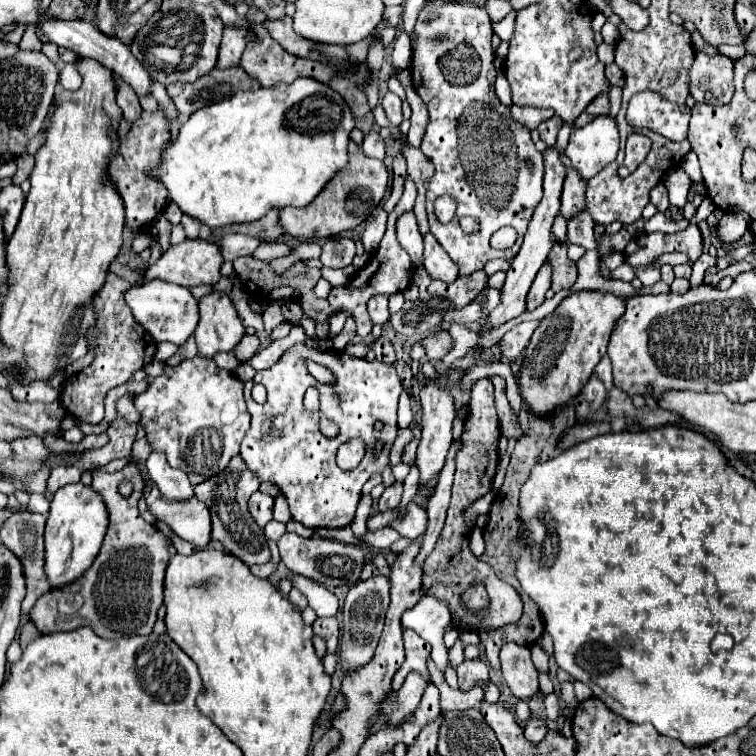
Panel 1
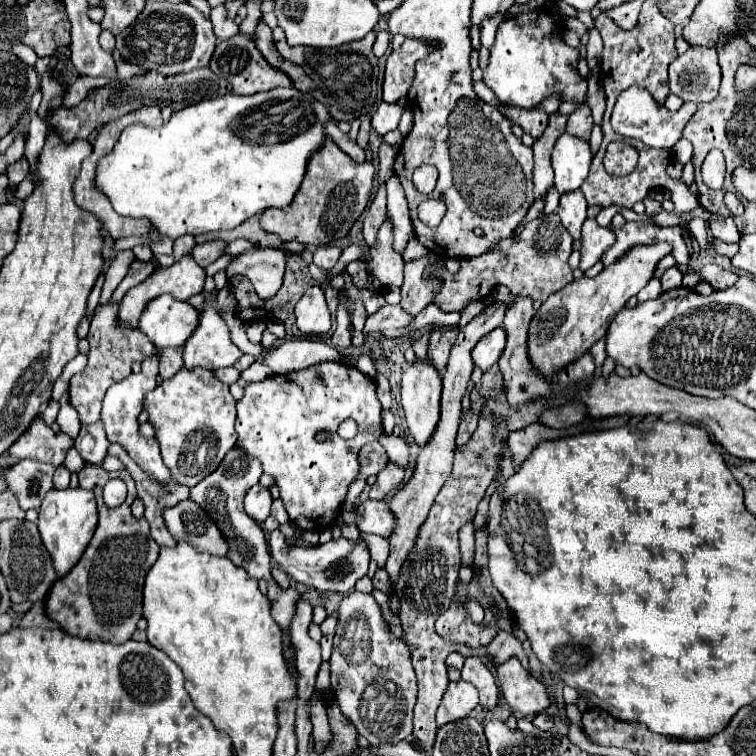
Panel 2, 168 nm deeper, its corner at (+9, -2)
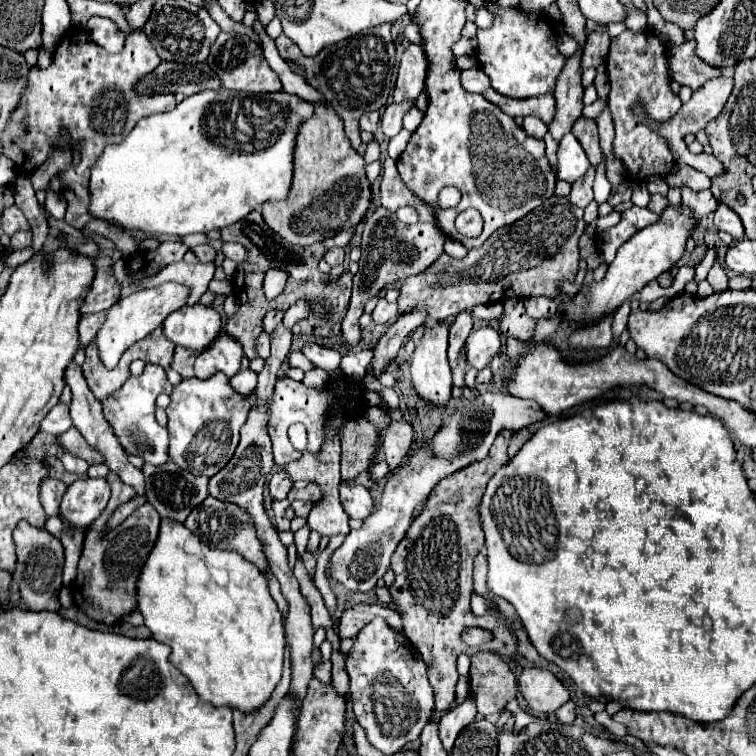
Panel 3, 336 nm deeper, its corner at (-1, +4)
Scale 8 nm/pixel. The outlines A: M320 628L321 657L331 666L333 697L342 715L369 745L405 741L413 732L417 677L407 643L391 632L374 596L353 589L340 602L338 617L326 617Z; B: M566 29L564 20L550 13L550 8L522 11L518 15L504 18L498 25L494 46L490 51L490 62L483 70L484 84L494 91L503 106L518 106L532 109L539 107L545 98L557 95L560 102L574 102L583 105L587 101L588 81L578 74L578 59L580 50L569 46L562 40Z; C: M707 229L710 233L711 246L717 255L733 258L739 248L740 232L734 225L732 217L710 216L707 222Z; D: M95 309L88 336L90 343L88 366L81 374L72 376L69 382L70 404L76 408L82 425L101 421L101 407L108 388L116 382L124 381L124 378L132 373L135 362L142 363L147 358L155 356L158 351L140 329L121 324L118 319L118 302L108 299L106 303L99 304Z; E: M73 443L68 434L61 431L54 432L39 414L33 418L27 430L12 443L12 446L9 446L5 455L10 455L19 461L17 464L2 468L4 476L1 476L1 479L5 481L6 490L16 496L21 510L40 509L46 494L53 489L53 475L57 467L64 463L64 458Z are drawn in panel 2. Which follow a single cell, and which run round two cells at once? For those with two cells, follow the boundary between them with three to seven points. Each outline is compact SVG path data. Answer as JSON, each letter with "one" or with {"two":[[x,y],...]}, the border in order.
{"A":{"two":[[337,618],[332,641],[328,663]]},"B":"one","C":{"two":[[712,238],[716,237],[722,241],[738,243]]},"D":"one","E":{"two":[[19,459],[28,456],[57,466]]}}

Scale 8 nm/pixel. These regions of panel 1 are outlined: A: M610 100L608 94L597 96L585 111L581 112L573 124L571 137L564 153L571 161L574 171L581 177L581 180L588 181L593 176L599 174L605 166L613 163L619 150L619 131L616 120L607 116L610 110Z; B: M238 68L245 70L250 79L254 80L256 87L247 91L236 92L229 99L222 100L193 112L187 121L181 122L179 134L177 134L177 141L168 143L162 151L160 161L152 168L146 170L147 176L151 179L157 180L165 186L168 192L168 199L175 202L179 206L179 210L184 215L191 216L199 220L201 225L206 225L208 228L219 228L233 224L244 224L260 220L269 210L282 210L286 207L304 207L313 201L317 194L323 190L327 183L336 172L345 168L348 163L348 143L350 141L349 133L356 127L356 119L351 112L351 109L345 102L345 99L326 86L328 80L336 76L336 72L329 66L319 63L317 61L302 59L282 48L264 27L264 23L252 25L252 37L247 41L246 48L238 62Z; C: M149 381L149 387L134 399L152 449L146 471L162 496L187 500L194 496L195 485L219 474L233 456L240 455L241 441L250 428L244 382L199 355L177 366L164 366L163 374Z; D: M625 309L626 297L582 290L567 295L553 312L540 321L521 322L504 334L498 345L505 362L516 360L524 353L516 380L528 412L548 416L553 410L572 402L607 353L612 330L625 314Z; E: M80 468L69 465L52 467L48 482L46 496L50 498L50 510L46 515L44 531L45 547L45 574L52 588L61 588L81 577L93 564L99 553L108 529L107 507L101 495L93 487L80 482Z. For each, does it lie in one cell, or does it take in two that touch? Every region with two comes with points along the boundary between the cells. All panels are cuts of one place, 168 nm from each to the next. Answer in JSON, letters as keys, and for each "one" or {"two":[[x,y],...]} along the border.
{"A":{"two":[[606,116],[598,115],[586,124],[574,127]]},"B":{"two":[[325,83],[312,77],[299,77],[289,83],[278,82],[268,87],[257,86]]},"C":{"two":[[152,451],[161,451],[166,461],[173,467],[180,469],[194,486]]},"D":{"two":[[539,321],[526,343],[524,352]]},"E":{"two":[[79,482],[65,484],[50,498]]}}

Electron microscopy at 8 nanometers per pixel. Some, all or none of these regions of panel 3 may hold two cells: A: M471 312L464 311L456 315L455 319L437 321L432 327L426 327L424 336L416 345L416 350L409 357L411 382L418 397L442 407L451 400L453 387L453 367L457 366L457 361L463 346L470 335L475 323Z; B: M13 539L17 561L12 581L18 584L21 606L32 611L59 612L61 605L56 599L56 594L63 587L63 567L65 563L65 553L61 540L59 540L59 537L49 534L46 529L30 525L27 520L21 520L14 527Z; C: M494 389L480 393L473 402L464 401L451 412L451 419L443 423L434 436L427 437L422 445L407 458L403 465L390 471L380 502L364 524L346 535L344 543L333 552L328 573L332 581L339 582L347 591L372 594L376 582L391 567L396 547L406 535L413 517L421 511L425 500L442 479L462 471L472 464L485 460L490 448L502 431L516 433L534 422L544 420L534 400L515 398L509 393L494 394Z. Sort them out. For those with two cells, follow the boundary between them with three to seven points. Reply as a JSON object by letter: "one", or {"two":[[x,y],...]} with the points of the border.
{"A":{"two":[[451,320],[448,326],[446,357],[448,364],[452,367]]},"B":"one","C":"one"}

